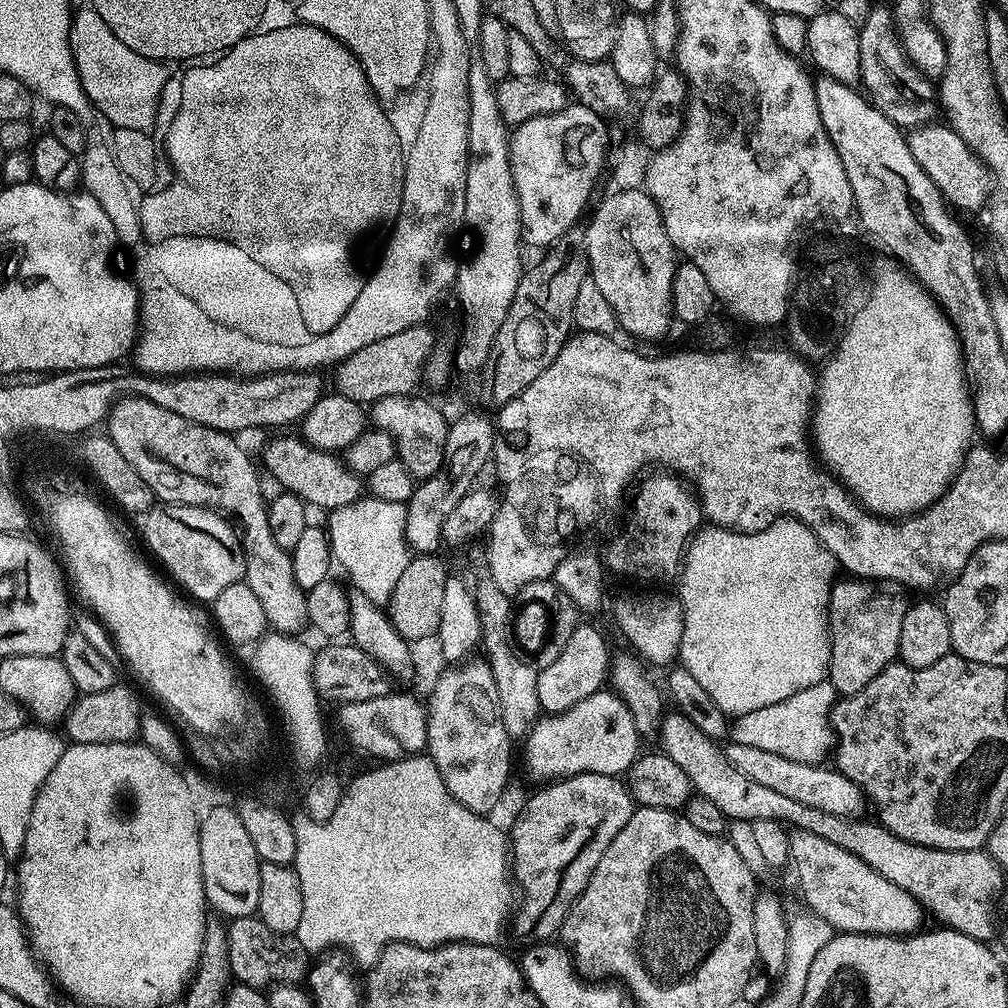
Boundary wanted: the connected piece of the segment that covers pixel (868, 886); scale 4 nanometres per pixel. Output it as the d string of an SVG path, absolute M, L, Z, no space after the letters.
M796 830L791 833L789 854L791 867L796 867L800 892L809 904L807 907L810 912L825 919L837 933L865 932L871 936L907 936L921 931L923 924L920 923L923 922L924 916L926 917L926 912L919 901L902 886L896 886L894 882L878 874L878 870L862 862L862 858L850 854L850 850L842 850L842 846L834 846L834 842L818 838L818 834Z

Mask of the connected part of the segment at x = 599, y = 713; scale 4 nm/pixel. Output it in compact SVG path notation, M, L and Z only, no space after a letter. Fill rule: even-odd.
M601 690L590 694L590 698L582 698L582 702L570 706L570 710L541 715L540 719L528 729L527 737L523 741L524 764L534 779L544 780L540 782L565 780L568 776L577 776L583 772L620 778L636 761L641 751L640 743L642 743L640 731L634 726L634 718L626 704L615 692Z

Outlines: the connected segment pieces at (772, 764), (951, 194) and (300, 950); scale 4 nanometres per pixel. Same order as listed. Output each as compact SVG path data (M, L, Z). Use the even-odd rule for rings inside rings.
M729 743L725 752L732 765L737 766L748 780L759 782L786 798L795 799L804 806L813 806L828 814L838 814L839 817L859 819L865 812L868 798L852 779L846 778L839 770L825 765L794 762L773 754L770 750L761 750L756 746L743 746L741 743Z
M944 122L920 124L907 133L906 139L910 154L914 154L914 162L918 162L918 166L930 173L936 189L944 195L945 201L953 209L965 208L972 214L979 213L988 202L990 173L970 150L970 146L958 138L956 131Z
M255 915L238 916L227 925L230 970L235 983L261 990L277 985L303 985L310 972L310 953L296 941L295 935L287 936L270 930Z

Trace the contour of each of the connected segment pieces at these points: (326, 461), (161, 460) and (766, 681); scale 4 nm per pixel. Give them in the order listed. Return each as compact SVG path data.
M280 436L264 448L263 467L277 478L283 491L292 492L305 505L313 504L325 510L350 506L362 496L361 477L345 467L339 455L313 448L299 436Z
M125 395L123 398L117 399L112 405L112 411L109 412L106 421L107 435L114 442L114 446L118 446L118 450L122 454L122 458L126 458L126 462L130 462L130 466L134 466L134 470L138 470L138 474L142 478L142 482L146 482L146 486L150 486L153 497L157 501L165 504L193 504L199 508L215 508L217 510L227 510L229 513L234 512L239 518L239 523L242 527L242 539L245 543L244 556L244 580L250 586L250 590L254 590L254 595L258 597L258 602L262 602L262 610L268 619L268 628L274 630L277 628L277 633L280 634L300 634L303 628L308 624L308 611L306 610L306 602L308 597L305 589L298 586L298 582L294 578L294 566L292 565L292 557L286 550L282 550L282 546L278 546L278 542L274 542L272 531L270 530L270 522L268 521L268 505L264 496L259 490L259 478L261 473L252 465L252 460L235 444L233 437L227 432L219 432L213 428L207 428L201 424L191 424L186 418L182 418L178 414L174 414L170 410L162 410L162 406L158 406L154 402L150 402L145 396L130 396Z
M781 518L775 520L766 530L761 532L731 532L728 528L701 526L692 533L684 553L682 567L678 573L680 589L678 595L684 606L685 628L682 630L679 663L694 676L710 694L718 709L729 718L742 714L750 714L754 710L762 710L762 706L774 706L774 702L786 702L790 694L798 694L798 690L806 690L806 686L814 686L822 682L828 675L832 639L828 633L828 603L833 584L837 583L838 565L836 557L800 520Z

